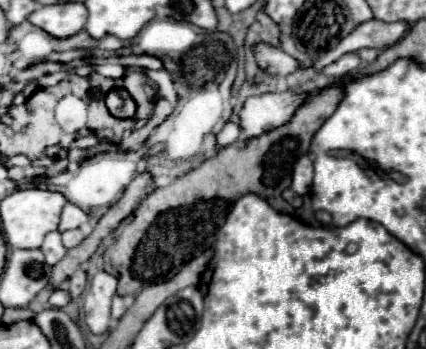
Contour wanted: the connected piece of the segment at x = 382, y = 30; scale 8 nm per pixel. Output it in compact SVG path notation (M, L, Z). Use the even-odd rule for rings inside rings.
M372 18L372 20L362 22L360 26L356 26L356 30L352 30L352 34L348 34L346 38L342 38L336 48L328 50L316 62L316 66L318 68L324 68L330 62L336 62L340 56L344 56L348 52L362 50L362 48L378 48L378 50L384 50L388 46L394 46L400 38L404 38L406 30L408 30L408 24L406 22L386 24L386 22L380 22L380 20Z

